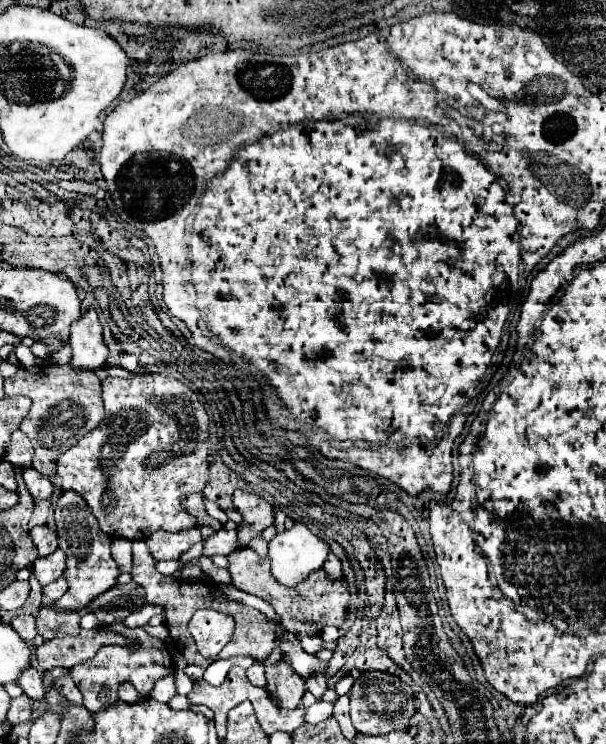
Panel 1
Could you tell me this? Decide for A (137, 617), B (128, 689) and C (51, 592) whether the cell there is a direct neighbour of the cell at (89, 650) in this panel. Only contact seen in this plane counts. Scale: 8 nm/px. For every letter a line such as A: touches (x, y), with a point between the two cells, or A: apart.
A: apart
B: apart
C: apart

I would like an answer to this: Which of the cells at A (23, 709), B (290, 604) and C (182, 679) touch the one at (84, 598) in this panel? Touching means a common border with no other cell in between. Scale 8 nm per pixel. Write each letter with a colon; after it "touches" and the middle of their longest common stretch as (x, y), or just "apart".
A: apart
B: apart
C: apart

